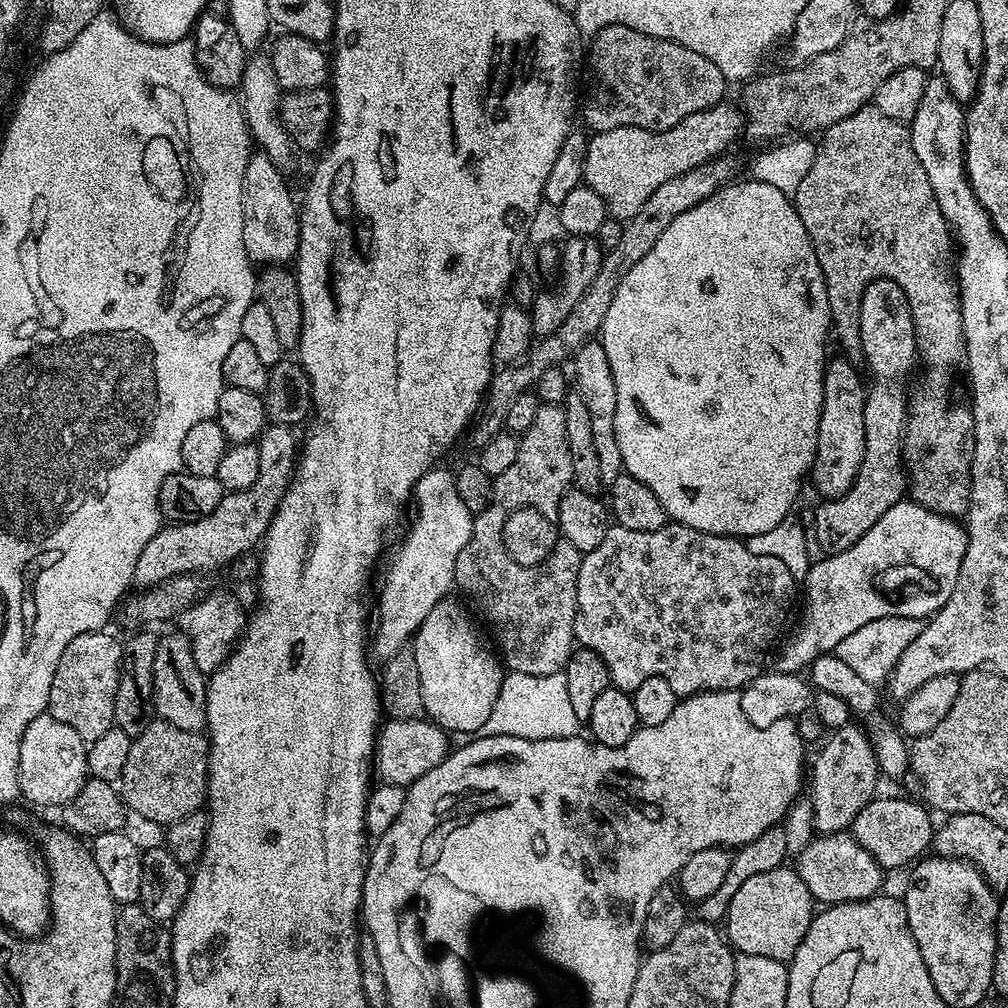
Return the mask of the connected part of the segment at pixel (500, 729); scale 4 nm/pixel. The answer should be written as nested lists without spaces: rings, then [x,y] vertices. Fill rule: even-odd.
[[[509,671],[502,682],[498,702],[494,702],[494,710],[490,710],[490,718],[480,727],[479,735],[557,740],[577,735],[581,731],[579,728],[582,728],[582,721],[574,714],[563,672],[539,676]]]

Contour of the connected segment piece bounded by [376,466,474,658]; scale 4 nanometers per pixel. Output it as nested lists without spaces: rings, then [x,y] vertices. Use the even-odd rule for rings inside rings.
[[[437,466],[431,468],[426,474],[422,474],[422,478],[416,483],[414,493],[414,505],[416,504],[416,521],[408,528],[408,533],[404,536],[404,541],[400,544],[400,549],[396,552],[396,557],[388,564],[388,569],[384,572],[384,585],[380,588],[380,601],[376,604],[376,632],[380,637],[376,640],[376,652],[380,658],[393,656],[399,648],[405,647],[415,637],[416,632],[422,626],[422,622],[426,622],[426,614],[430,614],[430,610],[434,610],[434,606],[438,606],[438,602],[445,599],[449,595],[448,591],[454,588],[454,562],[458,562],[458,554],[462,554],[462,546],[466,546],[466,542],[470,542],[470,534],[472,533],[472,522],[474,514],[470,510],[466,510],[466,502],[462,502],[462,498],[458,498],[458,486],[456,485],[456,472],[453,469],[444,468],[445,466]]]

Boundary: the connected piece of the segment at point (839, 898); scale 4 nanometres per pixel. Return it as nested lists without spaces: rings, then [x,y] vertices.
[[[847,831],[813,835],[812,841],[802,850],[802,854],[795,857],[794,867],[802,882],[806,882],[813,901],[820,903],[821,900],[821,905],[824,906],[849,904],[851,900],[869,900],[883,889],[880,887],[883,886],[886,876],[885,869],[880,867],[880,863],[869,852],[862,850],[862,846]]]

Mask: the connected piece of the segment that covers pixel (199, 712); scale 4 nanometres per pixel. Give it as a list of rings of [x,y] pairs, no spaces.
[[[179,630],[161,635],[154,650],[154,682],[152,683],[152,707],[161,720],[178,726],[178,730],[204,732],[208,726],[206,714],[206,673],[198,670],[194,662],[194,650],[187,636]]]

